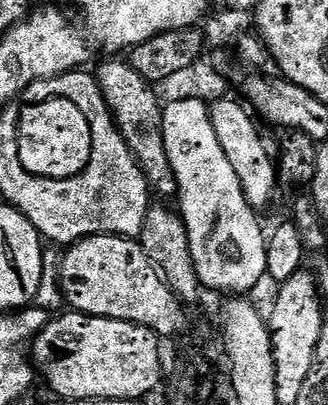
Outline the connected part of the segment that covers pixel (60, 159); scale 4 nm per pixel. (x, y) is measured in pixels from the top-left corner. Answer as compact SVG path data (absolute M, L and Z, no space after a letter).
M55 98L54 104L30 107L19 118L19 146L21 158L29 170L47 176L73 176L89 154L87 112L71 106L67 98Z

